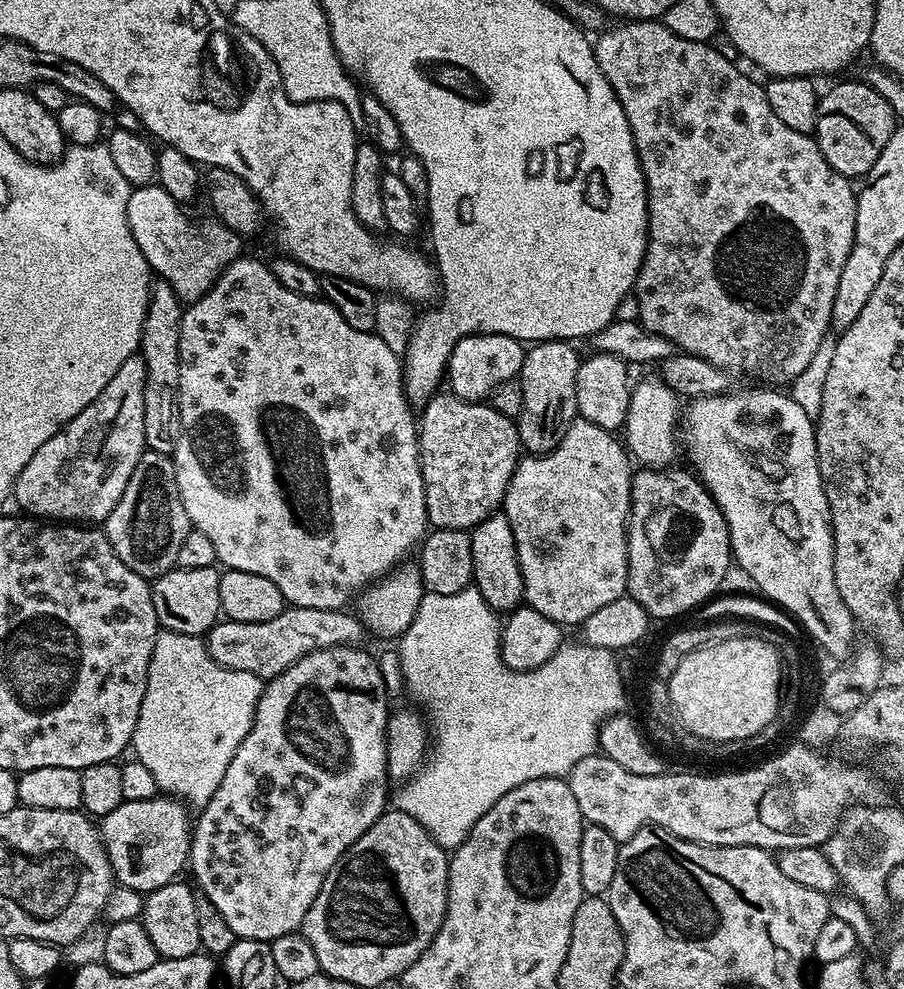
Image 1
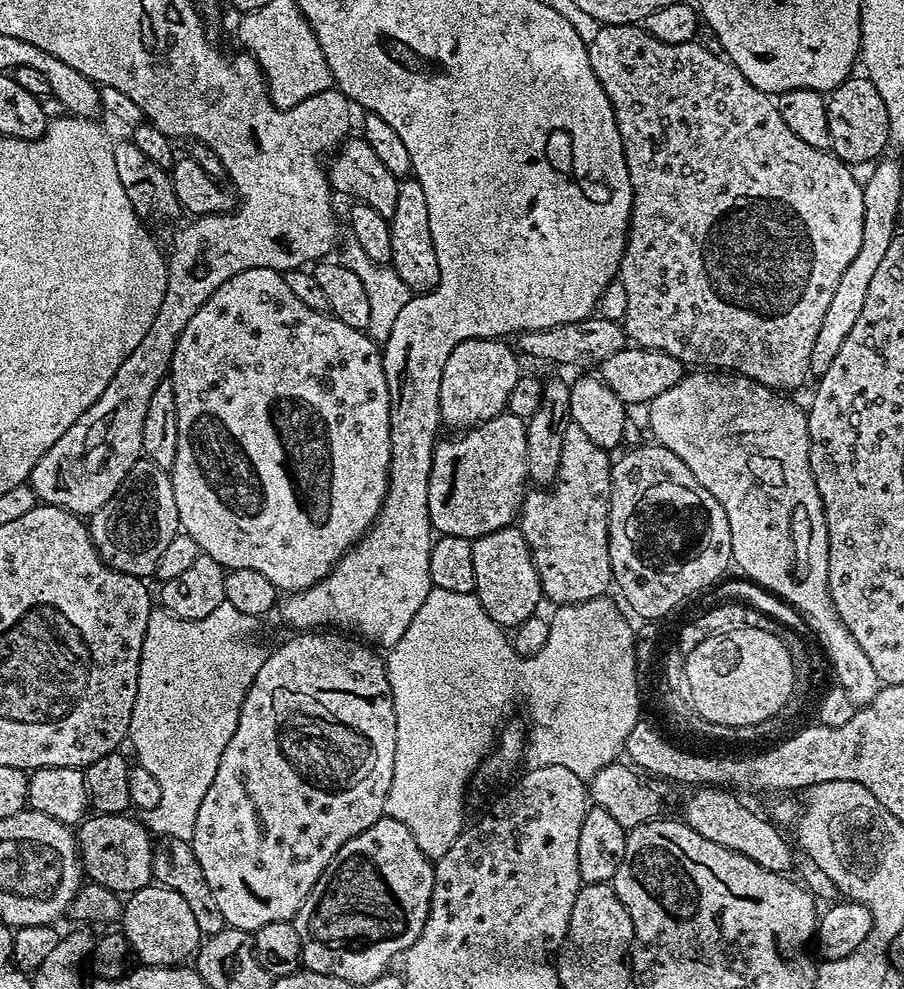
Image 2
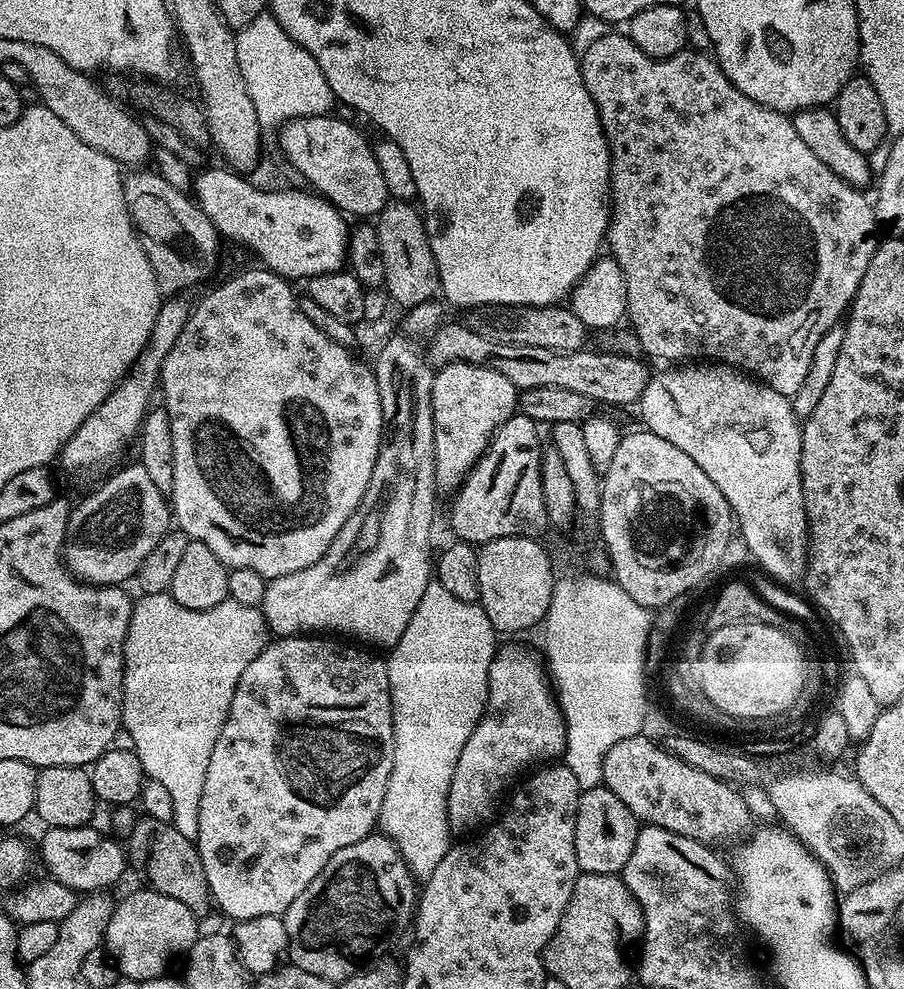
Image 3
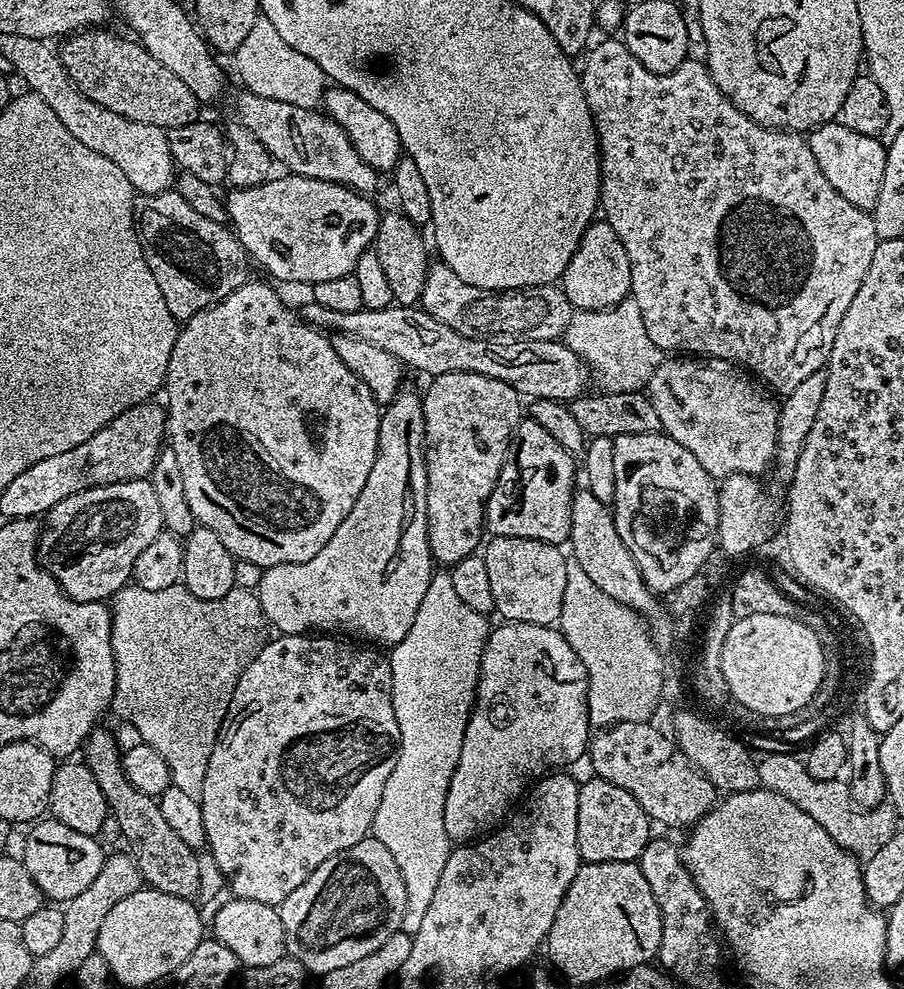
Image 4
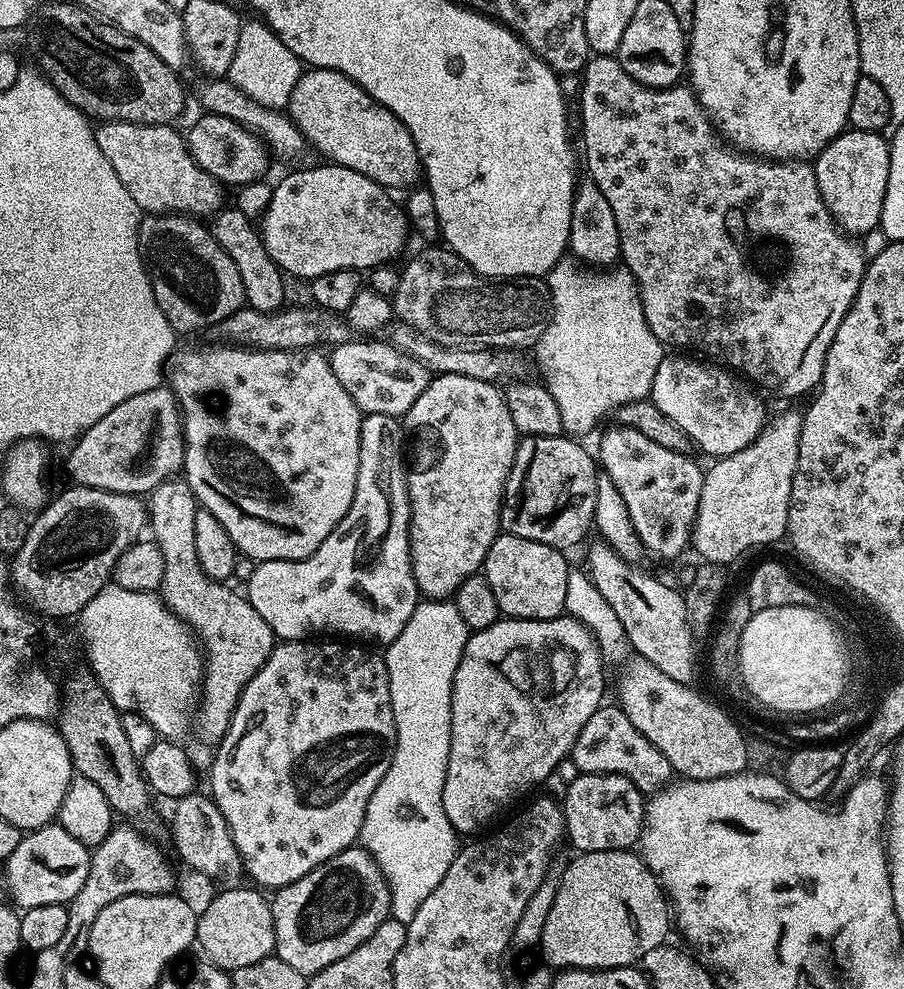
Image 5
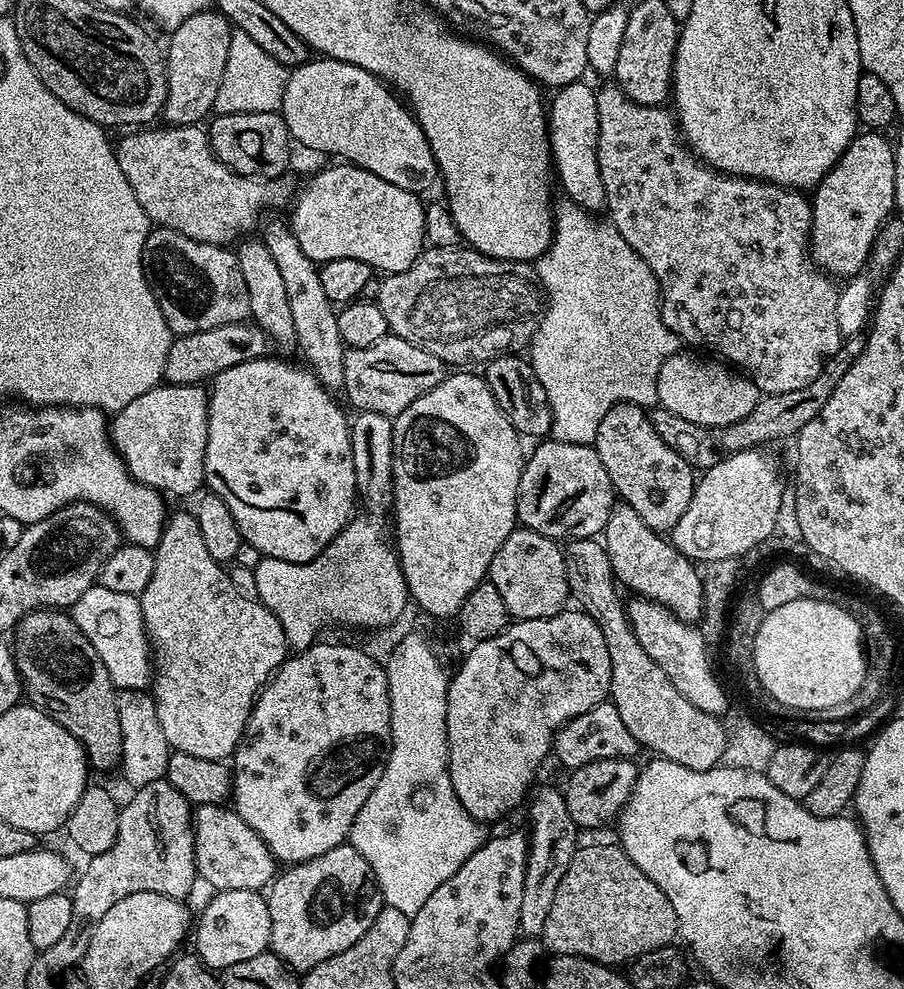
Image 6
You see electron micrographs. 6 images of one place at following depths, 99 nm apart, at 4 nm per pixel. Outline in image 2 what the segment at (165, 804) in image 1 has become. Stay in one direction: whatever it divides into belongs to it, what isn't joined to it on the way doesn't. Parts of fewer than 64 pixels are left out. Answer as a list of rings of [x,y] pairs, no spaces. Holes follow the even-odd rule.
[[[92,814],[79,825],[80,862],[87,879],[121,894],[131,894],[153,883],[153,833],[143,823],[131,820],[131,815],[105,816]]]

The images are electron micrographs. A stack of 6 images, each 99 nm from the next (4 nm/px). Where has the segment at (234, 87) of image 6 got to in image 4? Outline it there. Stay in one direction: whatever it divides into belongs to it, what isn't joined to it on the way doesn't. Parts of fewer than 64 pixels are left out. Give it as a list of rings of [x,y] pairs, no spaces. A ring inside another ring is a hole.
[[[259,15],[250,29],[250,34],[243,39],[234,53],[236,60],[236,72],[240,75],[240,80],[244,83],[243,87],[247,91],[258,94],[262,98],[274,98],[278,102],[290,102],[290,106],[302,106],[303,108],[316,108],[323,101],[324,89],[326,87],[326,77],[317,64],[306,54],[298,54],[294,46],[286,46],[286,42],[278,35],[278,30],[274,30],[267,18]]]

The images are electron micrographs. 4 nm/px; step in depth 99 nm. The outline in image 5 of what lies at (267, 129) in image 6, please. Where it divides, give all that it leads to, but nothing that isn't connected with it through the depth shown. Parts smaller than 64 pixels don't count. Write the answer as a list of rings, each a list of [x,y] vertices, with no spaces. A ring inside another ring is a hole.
[[[203,114],[192,124],[192,129],[186,132],[188,141],[188,152],[215,180],[221,185],[238,184],[245,186],[255,184],[265,179],[269,171],[270,148],[255,132],[249,128],[244,128],[238,122],[226,118],[225,116],[214,116]]]

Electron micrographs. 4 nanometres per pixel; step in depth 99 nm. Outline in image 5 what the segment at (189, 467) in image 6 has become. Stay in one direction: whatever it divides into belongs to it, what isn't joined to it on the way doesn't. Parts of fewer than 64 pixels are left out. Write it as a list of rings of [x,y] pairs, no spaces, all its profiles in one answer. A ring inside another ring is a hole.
[[[161,386],[146,390],[146,394],[134,394],[134,398],[126,398],[126,402],[114,406],[106,418],[98,418],[98,422],[94,422],[94,426],[90,426],[90,430],[86,430],[71,448],[72,453],[64,468],[73,485],[131,496],[151,493],[162,481],[173,479],[184,466],[184,426],[175,392],[171,387]]]

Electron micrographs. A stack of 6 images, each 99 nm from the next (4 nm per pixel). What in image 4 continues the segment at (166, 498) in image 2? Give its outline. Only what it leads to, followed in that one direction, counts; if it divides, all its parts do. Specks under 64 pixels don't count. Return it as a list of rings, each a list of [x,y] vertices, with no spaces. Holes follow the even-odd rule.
[[[148,478],[103,484],[97,488],[83,488],[78,494],[70,494],[70,498],[62,498],[62,502],[55,504],[43,517],[42,524],[43,527],[40,529],[40,543],[36,546],[36,556],[40,560],[40,567],[48,571],[58,581],[60,589],[71,600],[77,600],[78,602],[111,601],[112,597],[116,595],[116,592],[125,588],[129,581],[131,581],[134,558],[138,558],[138,554],[142,554],[142,550],[146,550],[146,546],[150,546],[150,542],[154,542],[154,538],[158,538],[158,534],[165,531],[165,526],[162,522],[162,510],[158,507],[158,497],[154,495],[154,486],[152,485],[151,479]]]

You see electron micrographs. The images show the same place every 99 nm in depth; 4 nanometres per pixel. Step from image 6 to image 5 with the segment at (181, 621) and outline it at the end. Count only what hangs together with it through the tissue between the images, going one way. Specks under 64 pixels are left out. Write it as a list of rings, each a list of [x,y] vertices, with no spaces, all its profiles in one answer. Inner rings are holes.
[[[183,478],[164,480],[157,488],[150,493],[150,532],[156,544],[159,545],[166,558],[166,574],[162,585],[164,603],[192,629],[202,640],[216,640],[212,644],[212,653],[209,651],[206,656],[206,671],[202,681],[202,695],[198,701],[198,713],[195,715],[195,727],[200,727],[200,732],[211,742],[219,742],[226,734],[226,730],[232,721],[234,710],[238,706],[238,698],[242,690],[258,674],[260,667],[270,658],[272,649],[278,641],[276,635],[266,626],[266,618],[254,610],[254,606],[248,600],[247,595],[235,592],[228,588],[227,583],[210,578],[205,574],[196,553],[194,542],[194,522],[198,505],[196,496],[190,490],[188,481]]]

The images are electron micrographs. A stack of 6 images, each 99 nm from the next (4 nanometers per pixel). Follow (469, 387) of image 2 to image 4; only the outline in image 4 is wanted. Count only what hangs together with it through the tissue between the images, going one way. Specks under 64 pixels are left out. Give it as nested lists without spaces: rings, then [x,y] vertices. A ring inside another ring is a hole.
[[[469,372],[433,376],[429,384],[432,385],[422,392],[428,545],[437,565],[451,566],[462,558],[473,555],[481,547],[480,532],[482,536],[484,504],[496,484],[504,459],[508,457],[516,426],[522,419],[522,397],[519,392],[506,386],[506,382],[498,382],[498,378],[486,378],[482,374]]]

